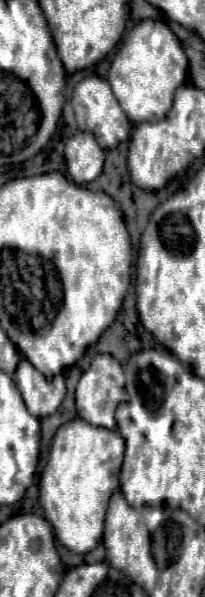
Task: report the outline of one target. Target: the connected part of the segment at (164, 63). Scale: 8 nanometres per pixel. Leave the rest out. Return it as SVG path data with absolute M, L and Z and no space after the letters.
M145 19L125 35L125 41L111 63L107 81L129 121L143 123L159 121L167 115L173 103L173 93L185 81L185 77L187 55L183 53L175 33L163 21Z

